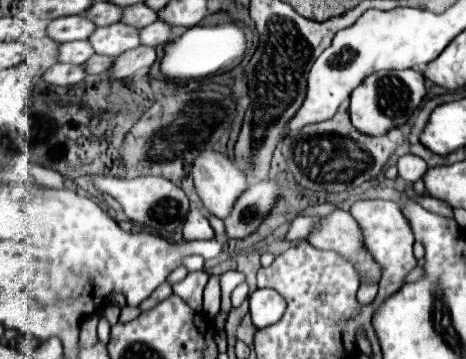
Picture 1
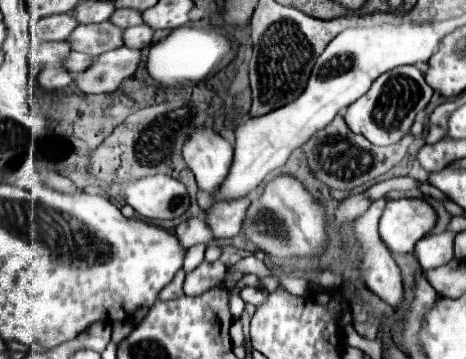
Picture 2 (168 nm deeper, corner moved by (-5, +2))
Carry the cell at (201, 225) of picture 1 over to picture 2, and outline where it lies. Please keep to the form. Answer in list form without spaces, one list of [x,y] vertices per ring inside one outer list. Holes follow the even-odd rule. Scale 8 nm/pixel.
[[[189,218],[189,220],[181,222],[175,228],[175,234],[177,234],[177,240],[181,240],[181,244],[185,244],[185,248],[195,246],[199,242],[207,244],[213,240],[211,230],[207,228],[207,224],[201,218]]]

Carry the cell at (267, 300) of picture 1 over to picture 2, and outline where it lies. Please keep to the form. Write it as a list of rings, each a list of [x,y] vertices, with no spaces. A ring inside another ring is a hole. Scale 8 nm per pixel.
[[[245,286],[245,288],[241,288],[239,296],[241,296],[241,300],[243,300],[243,302],[247,302],[247,304],[253,304],[253,306],[261,306],[261,304],[263,304],[263,300],[267,298],[267,296],[265,296],[261,290],[257,290],[257,288],[251,288],[251,286]]]

